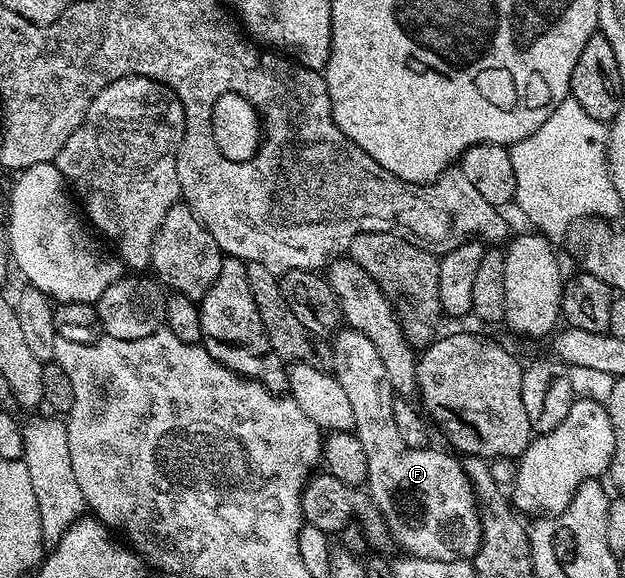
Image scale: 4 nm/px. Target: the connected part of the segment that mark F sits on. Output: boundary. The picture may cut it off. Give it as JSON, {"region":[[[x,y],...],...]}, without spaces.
{"region":[[[347,326],[335,333],[335,345],[331,348],[331,360],[335,363],[333,374],[341,382],[341,390],[349,397],[349,406],[353,406],[354,434],[365,450],[367,479],[365,488],[371,491],[370,503],[379,509],[385,518],[391,539],[404,548],[404,553],[417,560],[465,560],[474,557],[479,549],[483,527],[479,517],[479,501],[475,499],[475,488],[463,469],[462,463],[450,451],[438,452],[434,446],[410,448],[401,442],[397,434],[397,422],[393,422],[393,393],[389,374],[381,364],[381,354],[373,347],[373,342],[365,338],[353,327]]]}

